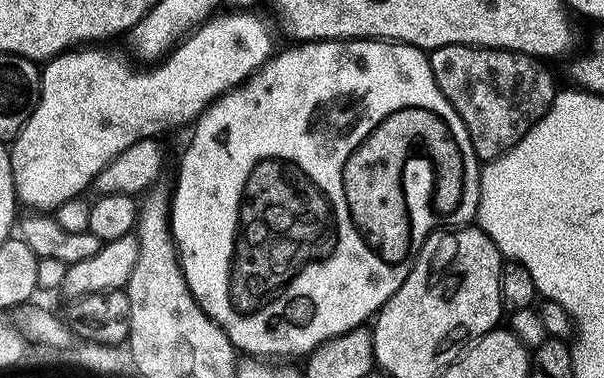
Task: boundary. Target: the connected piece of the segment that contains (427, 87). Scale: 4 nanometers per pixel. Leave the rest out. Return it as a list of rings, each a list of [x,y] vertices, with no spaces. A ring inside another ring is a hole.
[[[316,39],[314,41],[303,41],[298,45],[291,45],[288,51],[280,50],[271,56],[266,63],[262,63],[252,75],[240,83],[238,87],[231,88],[224,95],[214,99],[211,104],[199,114],[199,118],[193,124],[195,132],[191,135],[191,144],[179,163],[179,180],[175,183],[175,191],[171,195],[171,235],[175,239],[175,245],[179,249],[179,261],[183,265],[183,276],[187,278],[189,289],[197,301],[199,308],[210,317],[217,325],[221,325],[223,332],[229,337],[229,341],[235,346],[236,352],[247,357],[267,357],[263,355],[301,355],[307,357],[311,351],[338,335],[362,328],[383,306],[401,289],[405,277],[411,272],[411,265],[416,255],[423,247],[423,243],[432,231],[440,225],[448,228],[461,227],[470,224],[479,213],[479,173],[481,161],[475,155],[473,145],[469,141],[469,133],[461,121],[461,117],[449,105],[449,101],[441,93],[437,81],[433,77],[430,58],[418,47],[411,47],[408,43],[396,43],[385,39]],[[262,159],[275,159],[267,167],[267,183],[247,183],[251,170],[258,165]]]

